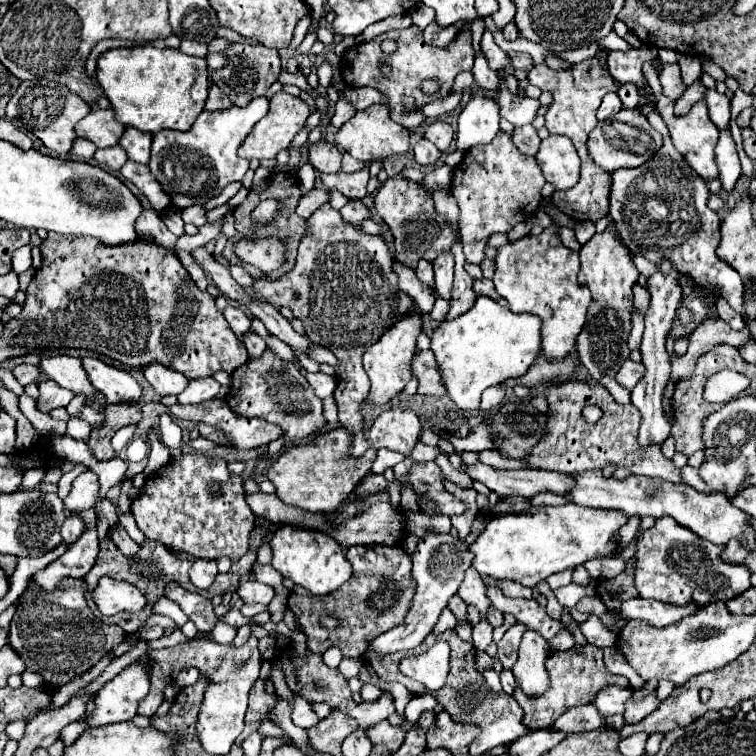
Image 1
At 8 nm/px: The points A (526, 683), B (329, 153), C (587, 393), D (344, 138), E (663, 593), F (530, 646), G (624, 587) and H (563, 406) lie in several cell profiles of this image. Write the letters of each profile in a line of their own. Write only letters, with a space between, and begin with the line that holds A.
A F
B
C H
D
E
G

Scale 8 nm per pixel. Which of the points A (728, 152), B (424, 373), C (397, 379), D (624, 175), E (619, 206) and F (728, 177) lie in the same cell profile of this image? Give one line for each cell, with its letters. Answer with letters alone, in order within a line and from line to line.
A F
B
C
D E

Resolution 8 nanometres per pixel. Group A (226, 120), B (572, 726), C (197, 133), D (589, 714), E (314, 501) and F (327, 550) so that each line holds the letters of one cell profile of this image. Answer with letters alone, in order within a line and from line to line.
A C
B D
E
F

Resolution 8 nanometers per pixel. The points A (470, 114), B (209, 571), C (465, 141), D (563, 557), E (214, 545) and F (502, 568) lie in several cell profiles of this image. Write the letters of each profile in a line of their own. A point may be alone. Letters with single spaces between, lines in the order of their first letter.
A C
B
D F
E

